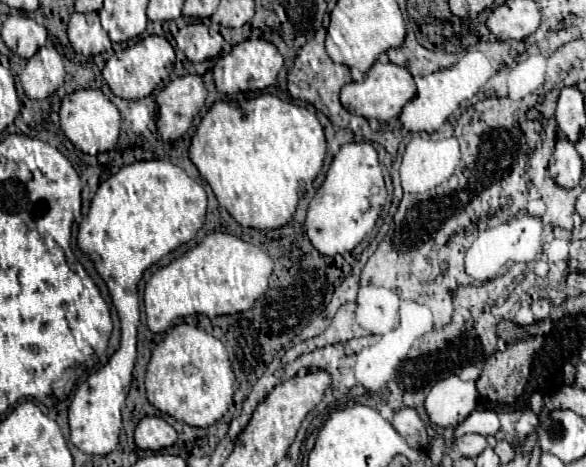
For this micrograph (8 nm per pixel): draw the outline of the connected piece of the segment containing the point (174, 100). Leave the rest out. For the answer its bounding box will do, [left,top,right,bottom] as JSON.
[157,75,207,141]

